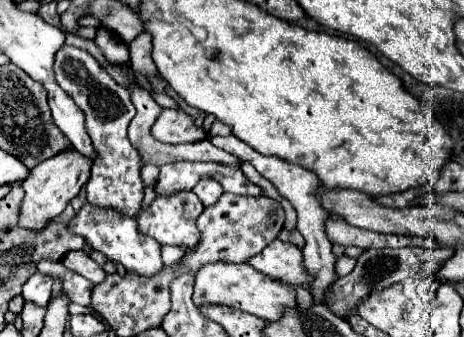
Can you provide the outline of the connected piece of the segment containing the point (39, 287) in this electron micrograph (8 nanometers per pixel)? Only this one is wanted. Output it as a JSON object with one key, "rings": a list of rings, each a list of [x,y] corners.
{"rings":[[[35,272],[25,284],[23,284],[23,298],[27,302],[33,302],[37,306],[47,306],[49,298],[51,298],[51,286],[53,286],[53,278],[49,274],[41,274]]]}

